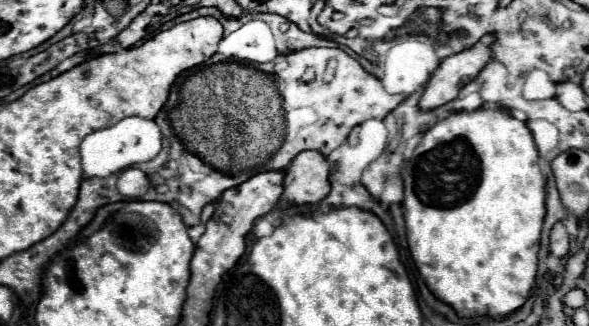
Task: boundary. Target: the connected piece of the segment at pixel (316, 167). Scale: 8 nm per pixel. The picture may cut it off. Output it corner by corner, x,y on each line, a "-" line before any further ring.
301,151
285,169
283,195
277,207
285,209
289,205
321,203
329,191
331,185
327,159
317,151

